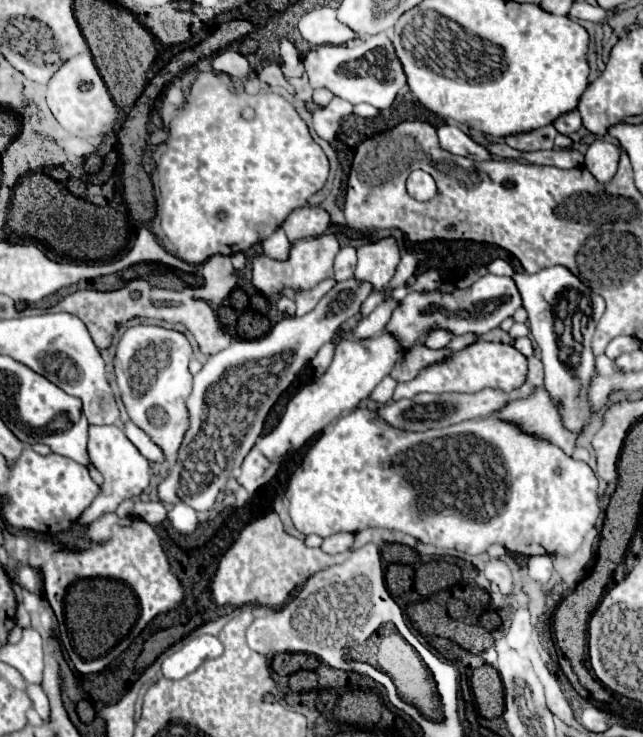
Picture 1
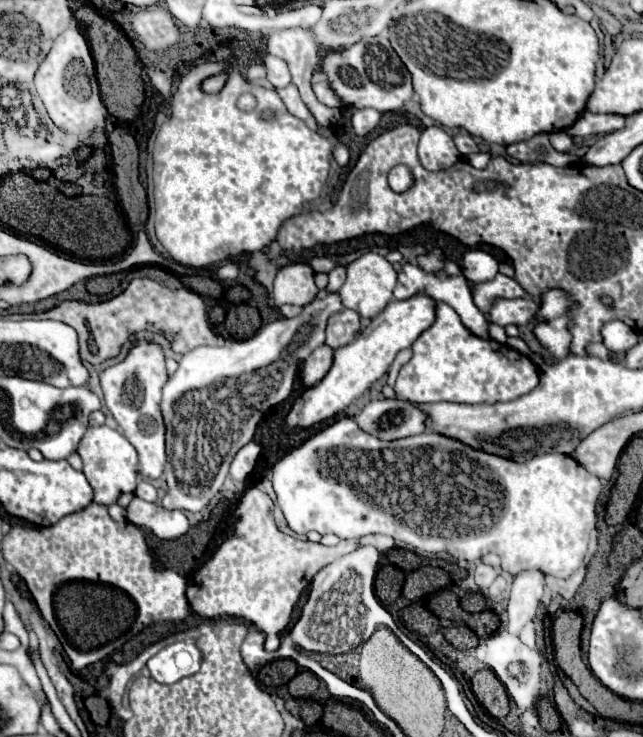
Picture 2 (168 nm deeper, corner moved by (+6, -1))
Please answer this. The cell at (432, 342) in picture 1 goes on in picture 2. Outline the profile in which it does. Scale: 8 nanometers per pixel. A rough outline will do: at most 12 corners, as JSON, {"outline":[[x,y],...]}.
{"outline":[[438,303],[394,391],[492,405],[540,383],[538,365],[472,335]]}

